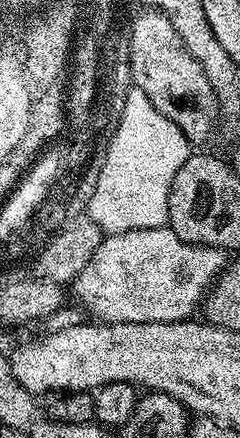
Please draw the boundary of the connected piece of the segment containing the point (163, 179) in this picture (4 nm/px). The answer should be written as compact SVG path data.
M133 88L127 92L121 119L109 145L112 155L108 155L108 167L104 167L104 175L100 175L100 191L96 191L96 199L92 199L89 217L100 226L101 232L109 235L142 229L155 231L165 226L170 185L174 185L178 169L182 169L190 154L190 144L182 129L158 113L146 93Z

